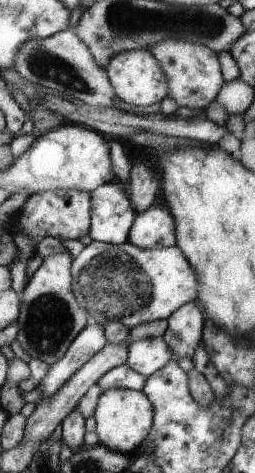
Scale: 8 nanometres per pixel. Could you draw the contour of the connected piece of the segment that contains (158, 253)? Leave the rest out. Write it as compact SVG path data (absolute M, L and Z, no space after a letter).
M93 241L87 245L80 255L73 258L72 273L74 278L73 290L79 304L90 312L91 323L103 325L110 320L125 323L130 329L142 322L155 319L166 319L176 312L186 302L196 300L199 283L185 254L178 246L168 246L153 250L140 249L129 241L120 245Z

